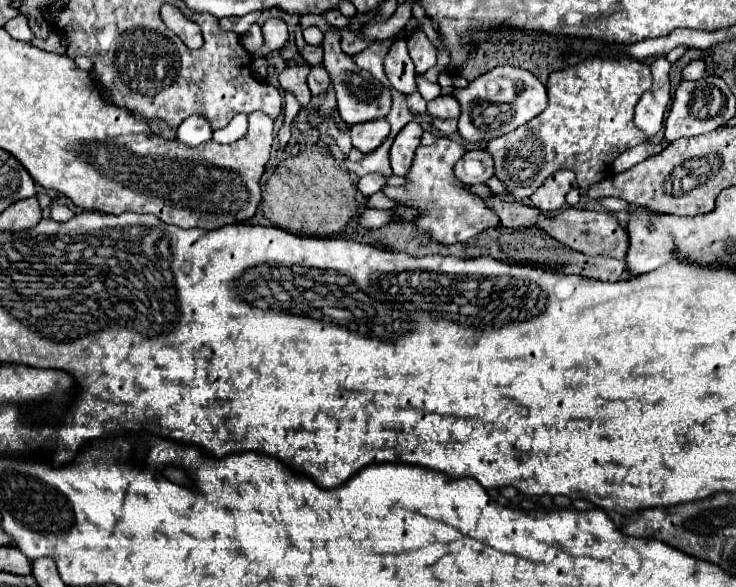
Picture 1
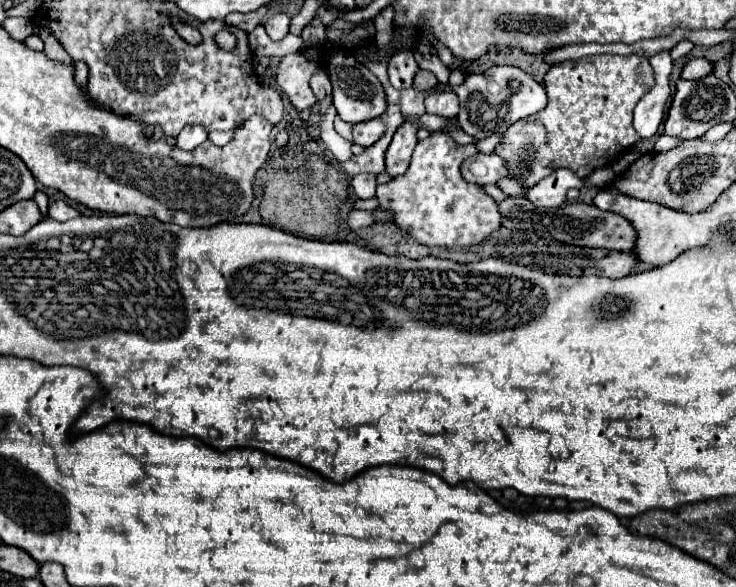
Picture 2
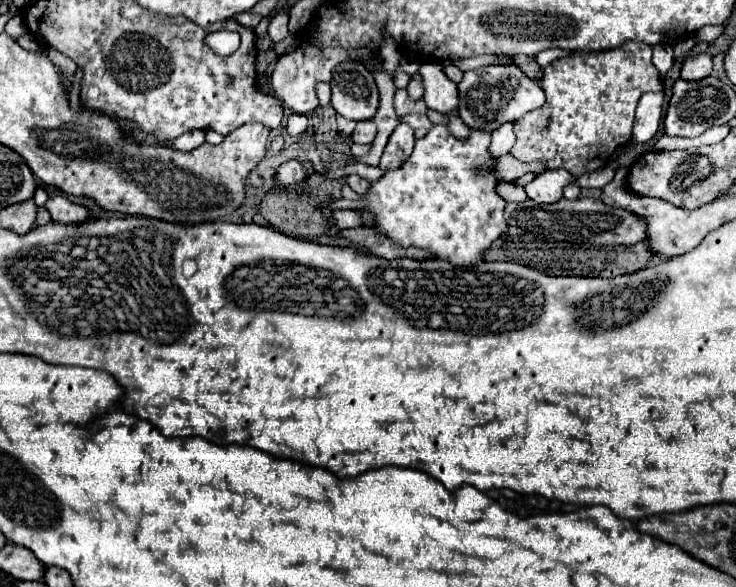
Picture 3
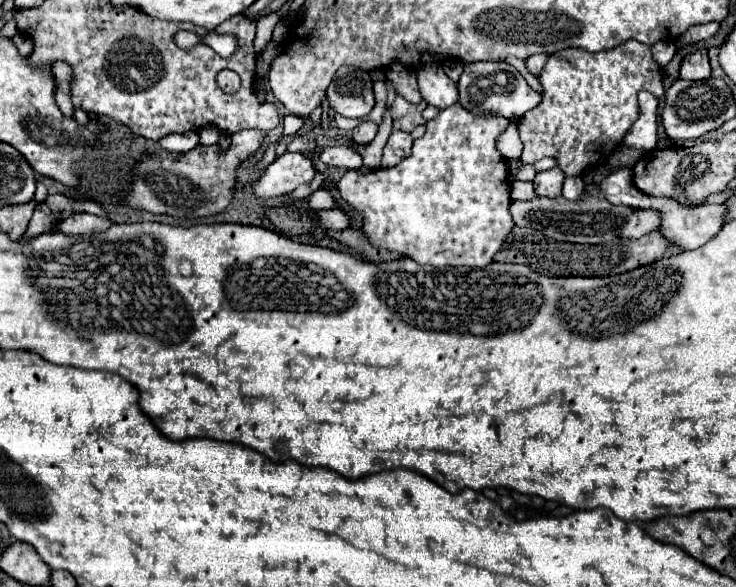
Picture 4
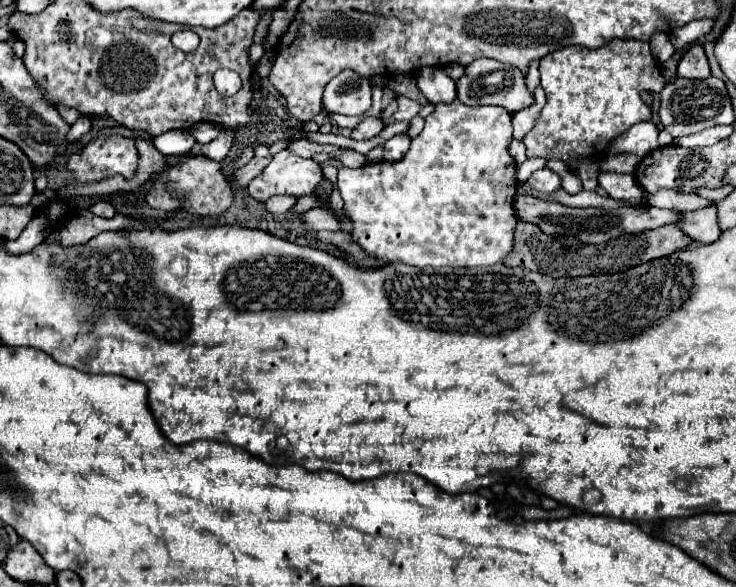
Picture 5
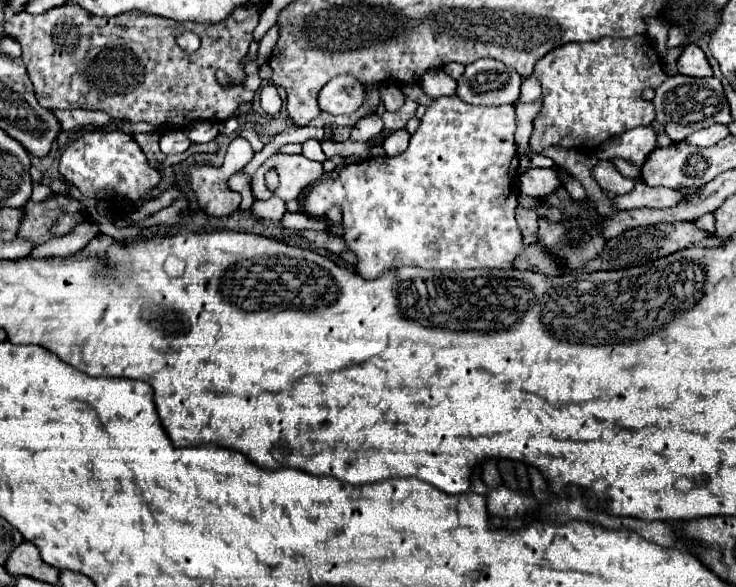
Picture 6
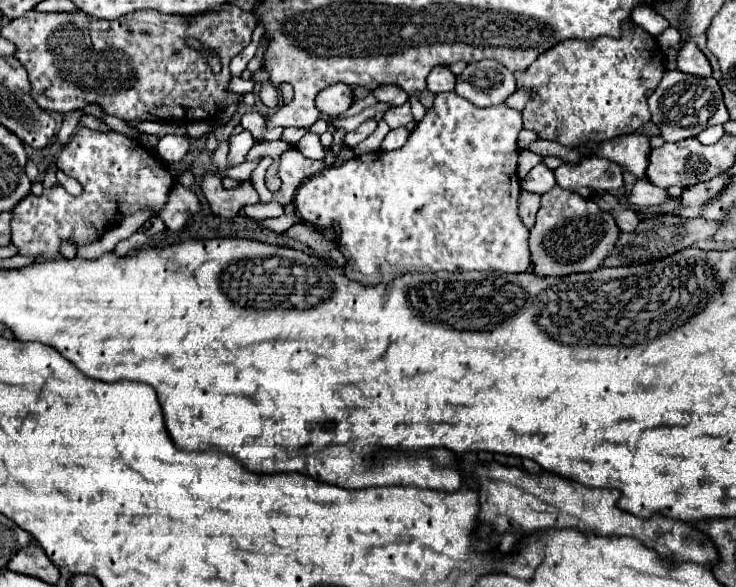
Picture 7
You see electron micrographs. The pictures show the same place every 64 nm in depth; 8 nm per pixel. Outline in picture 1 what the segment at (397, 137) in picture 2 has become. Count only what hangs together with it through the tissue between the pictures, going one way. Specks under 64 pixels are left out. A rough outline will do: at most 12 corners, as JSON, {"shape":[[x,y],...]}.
{"shape":[[408,122],[390,148],[390,166],[404,176],[420,146],[422,126]]}

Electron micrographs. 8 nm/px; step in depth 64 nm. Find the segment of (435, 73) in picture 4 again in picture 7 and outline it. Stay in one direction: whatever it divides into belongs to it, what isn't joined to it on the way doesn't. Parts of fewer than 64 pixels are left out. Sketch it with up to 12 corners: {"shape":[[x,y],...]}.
{"shape":[[436,66],[426,78],[434,94],[454,90],[456,76]]}

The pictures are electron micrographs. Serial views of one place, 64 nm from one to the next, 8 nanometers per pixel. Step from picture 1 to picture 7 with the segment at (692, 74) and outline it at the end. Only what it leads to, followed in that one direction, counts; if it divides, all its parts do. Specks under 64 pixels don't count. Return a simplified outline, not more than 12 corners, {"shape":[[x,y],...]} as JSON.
{"shape":[[694,42],[678,52],[678,70],[712,76],[708,58]]}

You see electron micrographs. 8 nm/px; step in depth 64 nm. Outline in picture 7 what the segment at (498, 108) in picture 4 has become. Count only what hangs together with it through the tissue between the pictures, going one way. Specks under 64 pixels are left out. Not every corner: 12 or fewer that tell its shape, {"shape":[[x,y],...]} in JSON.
{"shape":[[496,60],[468,64],[456,94],[474,106],[502,104],[514,74]]}

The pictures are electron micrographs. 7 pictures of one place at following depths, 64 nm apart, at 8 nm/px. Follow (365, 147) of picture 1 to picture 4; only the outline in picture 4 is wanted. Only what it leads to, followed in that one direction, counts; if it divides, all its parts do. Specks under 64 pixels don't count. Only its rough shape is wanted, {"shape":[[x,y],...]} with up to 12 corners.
{"shape":[[362,120],[352,130],[352,140],[368,144],[378,132],[378,124]]}

